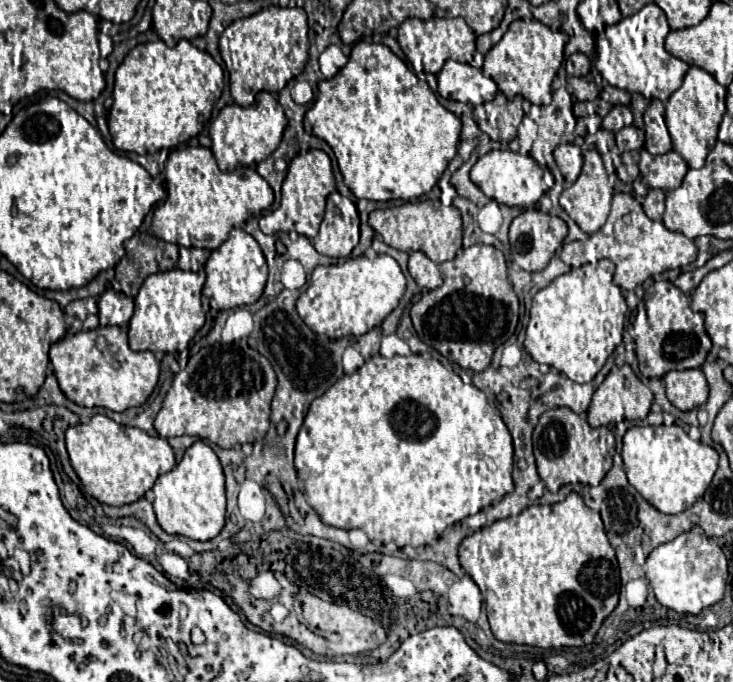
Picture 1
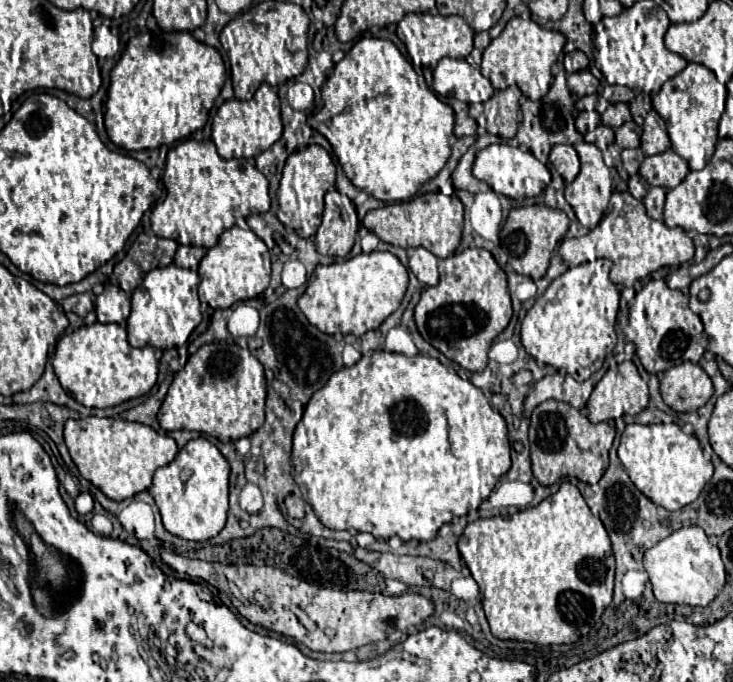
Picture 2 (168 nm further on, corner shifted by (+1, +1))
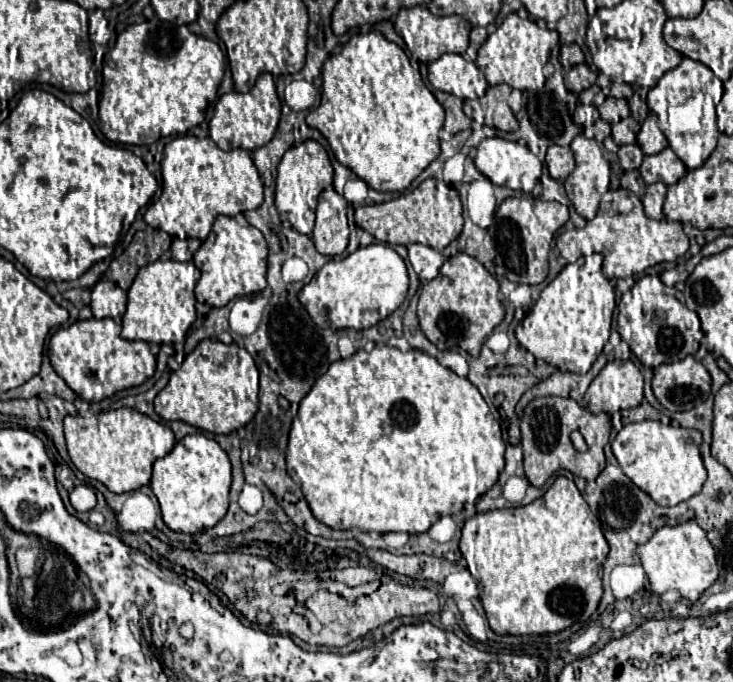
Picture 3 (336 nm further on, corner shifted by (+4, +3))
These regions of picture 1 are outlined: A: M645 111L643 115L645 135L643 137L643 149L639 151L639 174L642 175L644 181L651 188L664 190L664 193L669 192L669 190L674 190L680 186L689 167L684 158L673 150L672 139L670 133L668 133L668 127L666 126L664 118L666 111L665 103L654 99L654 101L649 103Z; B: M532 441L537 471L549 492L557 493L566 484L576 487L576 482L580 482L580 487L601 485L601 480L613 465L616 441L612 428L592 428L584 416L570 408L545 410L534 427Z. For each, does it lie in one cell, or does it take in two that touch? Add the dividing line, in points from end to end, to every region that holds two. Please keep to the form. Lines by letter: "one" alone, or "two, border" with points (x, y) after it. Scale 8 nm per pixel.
A: two, border (643, 149), (645, 148), (653, 154), (661, 154), (670, 149), (672, 150)
B: one

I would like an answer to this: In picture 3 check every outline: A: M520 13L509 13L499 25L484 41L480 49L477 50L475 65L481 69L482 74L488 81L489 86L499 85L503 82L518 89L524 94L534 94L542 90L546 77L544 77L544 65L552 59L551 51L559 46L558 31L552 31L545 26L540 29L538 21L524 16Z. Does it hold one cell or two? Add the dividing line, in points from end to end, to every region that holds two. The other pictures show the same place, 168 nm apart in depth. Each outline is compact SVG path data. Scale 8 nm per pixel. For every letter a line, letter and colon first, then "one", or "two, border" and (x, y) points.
A: one

